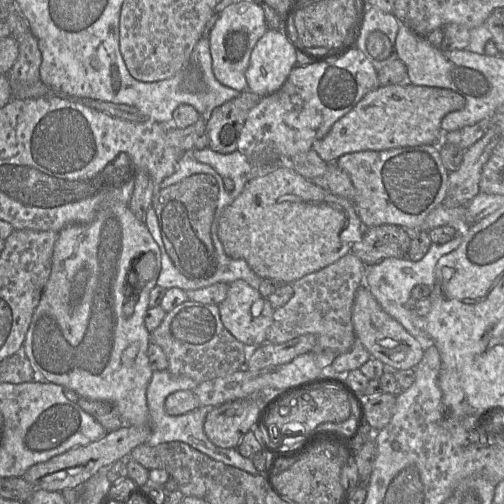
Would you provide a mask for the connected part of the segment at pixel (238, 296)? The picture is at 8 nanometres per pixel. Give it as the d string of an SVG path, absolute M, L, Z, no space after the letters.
M236 280L228 284L227 296L218 308L223 325L238 341L249 348L266 342L275 309L258 289Z

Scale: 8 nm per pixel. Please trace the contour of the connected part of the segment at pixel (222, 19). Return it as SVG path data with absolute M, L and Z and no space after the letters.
M242 1L228 6L219 14L210 32L209 47L212 71L221 84L239 92L248 91L245 73L251 53L267 30L264 9L260 4Z

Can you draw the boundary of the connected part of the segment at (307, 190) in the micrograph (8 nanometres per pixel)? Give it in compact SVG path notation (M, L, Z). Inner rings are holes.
M287 163L246 183L239 196L222 210L217 236L229 257L245 260L259 277L292 283L350 253L354 243L362 239L364 229L351 200L314 184Z

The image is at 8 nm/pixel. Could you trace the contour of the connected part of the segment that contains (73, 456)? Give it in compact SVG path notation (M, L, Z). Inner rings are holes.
M149 425L121 427L112 432L107 432L101 439L85 446L74 447L49 460L30 467L22 476L35 489L47 491L63 491L67 488L75 488L86 482L97 471L116 461L128 459L131 451L137 446L146 443L152 434Z

